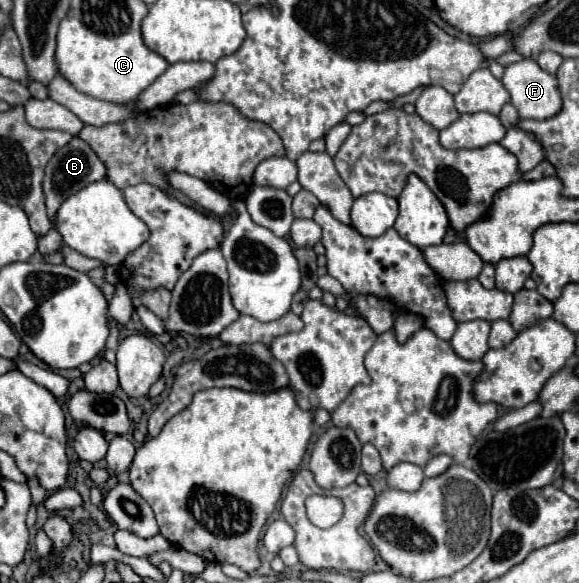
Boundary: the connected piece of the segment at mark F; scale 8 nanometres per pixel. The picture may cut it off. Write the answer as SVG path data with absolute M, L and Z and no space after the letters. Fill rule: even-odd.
M525 58L521 62L509 64L503 74L503 86L511 94L511 104L519 110L521 118L535 118L545 120L555 116L561 110L561 92L557 86L557 78L545 70L539 68L539 64L533 58Z

